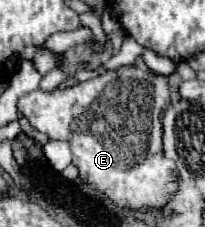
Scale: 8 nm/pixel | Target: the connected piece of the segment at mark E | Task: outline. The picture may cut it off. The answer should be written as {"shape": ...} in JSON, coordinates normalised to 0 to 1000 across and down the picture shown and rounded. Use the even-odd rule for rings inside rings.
{"shape":[[[615,291],[585,308],[517,308],[468,344],[332,388],[263,388],[234,405],[185,388],[137,405],[88,441],[88,493],[137,520],[156,564],[215,581],[244,617],[322,617],[351,652],[351,714],[380,731],[390,784],[537,863],[546,890],[654,925],[771,925],[868,837],[868,749],[790,687],[790,493],[820,458],[829,388],[810,335]]]}

